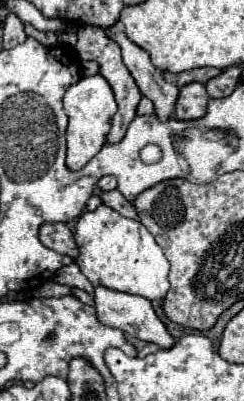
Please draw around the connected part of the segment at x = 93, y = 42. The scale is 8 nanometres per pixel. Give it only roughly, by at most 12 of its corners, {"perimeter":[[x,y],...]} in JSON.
{"perimeter":[[101,26],[77,30],[79,60],[95,60],[119,110],[107,140],[121,142],[141,100],[119,44]]}

